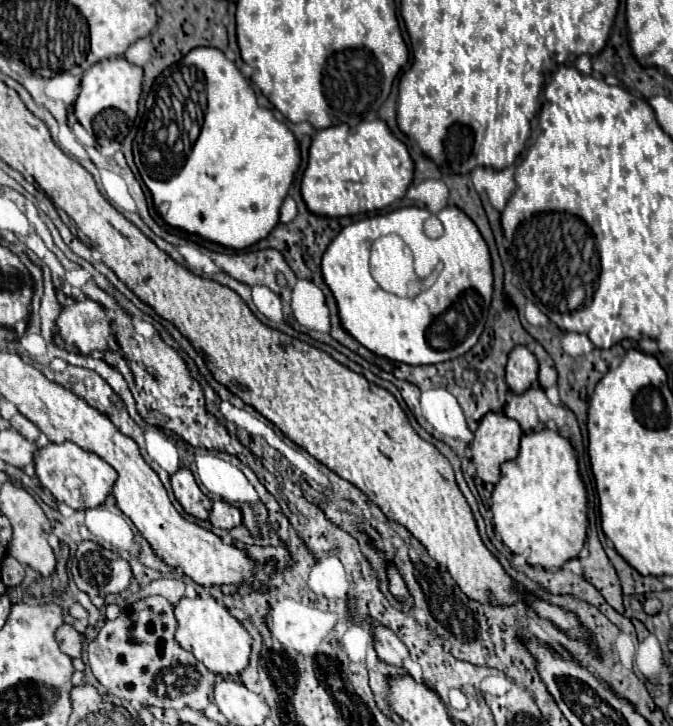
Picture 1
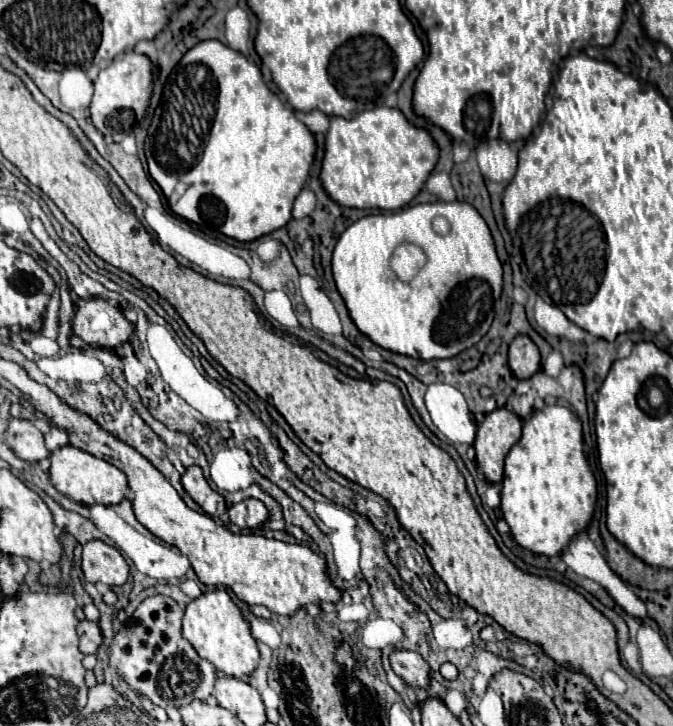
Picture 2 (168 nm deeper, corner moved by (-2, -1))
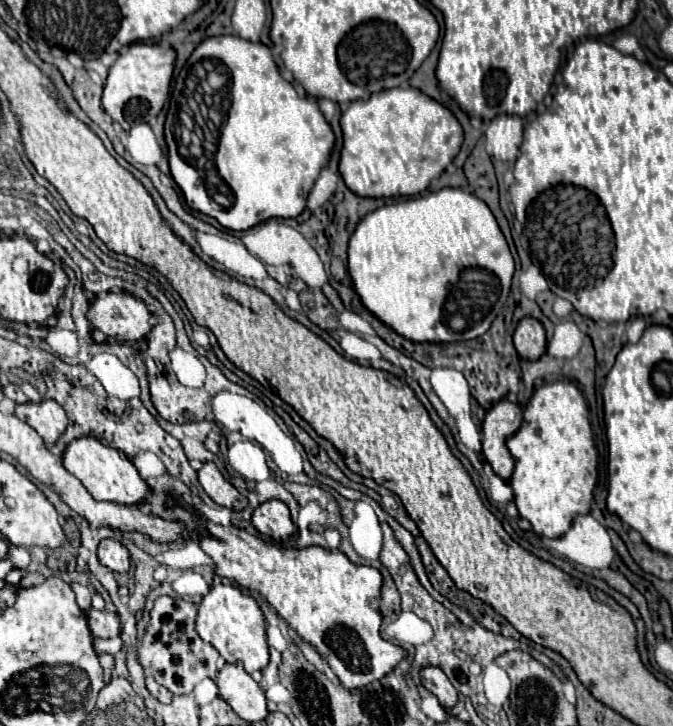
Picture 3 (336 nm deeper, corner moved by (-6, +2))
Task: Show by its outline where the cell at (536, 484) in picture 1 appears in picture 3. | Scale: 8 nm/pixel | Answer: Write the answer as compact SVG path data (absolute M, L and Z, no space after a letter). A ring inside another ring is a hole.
M558 380L542 384L534 390L524 406L524 422L520 430L508 440L508 450L516 460L510 484L514 488L514 502L522 518L526 518L534 532L546 538L558 538L572 526L572 520L580 514L588 514L592 506L592 492L596 486L596 446L592 428L588 422L588 406L582 390L572 380Z

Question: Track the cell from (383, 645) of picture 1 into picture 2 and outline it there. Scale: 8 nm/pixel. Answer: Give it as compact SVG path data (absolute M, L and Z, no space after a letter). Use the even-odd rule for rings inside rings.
M392 651L390 653L390 665L394 673L408 685L426 687L428 685L428 663L416 653L416 651Z

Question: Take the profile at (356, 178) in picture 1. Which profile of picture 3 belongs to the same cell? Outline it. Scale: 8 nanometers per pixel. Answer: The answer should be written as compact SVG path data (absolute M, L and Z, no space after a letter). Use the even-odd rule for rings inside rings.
M412 86L380 90L368 100L350 102L340 124L344 132L340 174L354 194L370 198L424 192L456 158L464 142L464 130L452 110Z

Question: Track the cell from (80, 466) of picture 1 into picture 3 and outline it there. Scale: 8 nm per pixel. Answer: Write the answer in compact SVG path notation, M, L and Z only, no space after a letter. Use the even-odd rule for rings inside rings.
M82 436L68 444L68 448L64 450L64 468L84 484L94 500L114 502L122 506L138 506L150 494L150 488L136 466L130 460L122 458L116 448L102 444L94 436Z

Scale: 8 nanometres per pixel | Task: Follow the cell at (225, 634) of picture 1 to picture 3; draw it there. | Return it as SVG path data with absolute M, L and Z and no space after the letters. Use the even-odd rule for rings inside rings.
M234 584L212 586L210 592L202 598L196 620L196 632L204 642L212 644L226 662L240 660L248 674L262 670L270 662L264 612L250 594L242 594L242 590Z

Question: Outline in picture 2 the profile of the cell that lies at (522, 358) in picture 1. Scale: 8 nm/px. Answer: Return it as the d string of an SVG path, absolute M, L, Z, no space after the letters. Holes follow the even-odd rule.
M518 335L510 343L508 365L510 365L512 373L516 375L516 379L520 379L520 381L524 381L524 379L528 379L540 371L540 351L532 343L530 337Z

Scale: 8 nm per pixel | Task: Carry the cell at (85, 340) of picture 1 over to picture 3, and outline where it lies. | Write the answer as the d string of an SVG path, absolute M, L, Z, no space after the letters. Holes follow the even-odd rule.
M106 292L88 310L88 320L116 342L136 342L150 332L150 310L146 304L126 292Z

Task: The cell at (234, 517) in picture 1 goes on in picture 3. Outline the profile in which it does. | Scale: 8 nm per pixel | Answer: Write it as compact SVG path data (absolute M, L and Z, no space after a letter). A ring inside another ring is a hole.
M268 500L260 504L252 514L252 522L258 532L274 538L276 542L284 542L298 532L290 518L288 506L280 500Z

